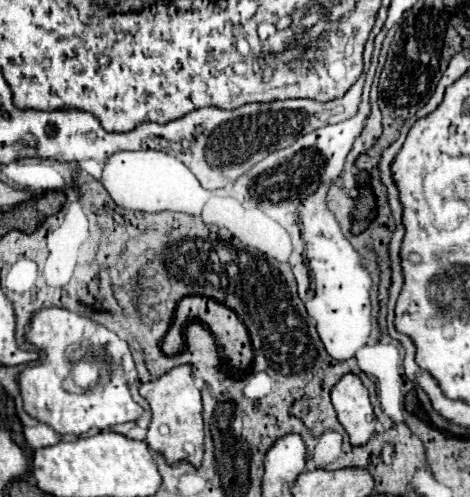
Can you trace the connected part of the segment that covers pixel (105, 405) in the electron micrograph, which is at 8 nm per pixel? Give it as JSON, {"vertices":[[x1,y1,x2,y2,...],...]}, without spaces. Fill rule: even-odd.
{"vertices":[[54,307,54,309,42,309,30,325,30,331,26,333,26,339,36,345,42,353,44,359,38,365,26,367,18,381,20,381,20,391,24,399,24,409,28,415,34,419,50,425,58,433,66,435,84,435,90,429,108,429,110,425,116,423,126,423,126,421,136,421,142,415,142,407,132,399,128,383,136,381,136,367,130,355,130,349,126,341,122,341,116,333,106,329,100,323,94,323,88,317,80,317,76,313,70,313,66,309],[100,343,100,347,106,349,106,353,116,359,116,375,100,387,94,389,80,389,70,385,68,375,72,369,72,353,84,345]]}

